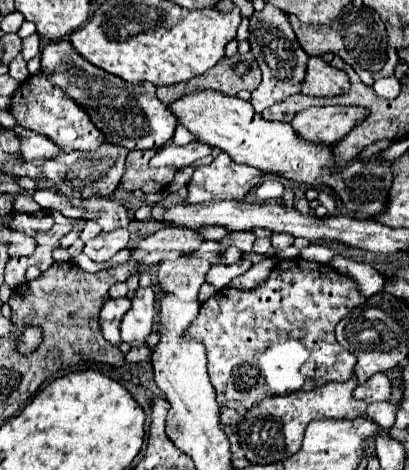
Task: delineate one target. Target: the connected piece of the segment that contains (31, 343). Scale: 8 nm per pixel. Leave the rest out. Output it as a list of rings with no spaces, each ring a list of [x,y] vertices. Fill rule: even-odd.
[[[24,327],[24,331],[16,339],[16,351],[20,355],[28,355],[36,351],[36,347],[42,343],[42,329],[40,327]]]

